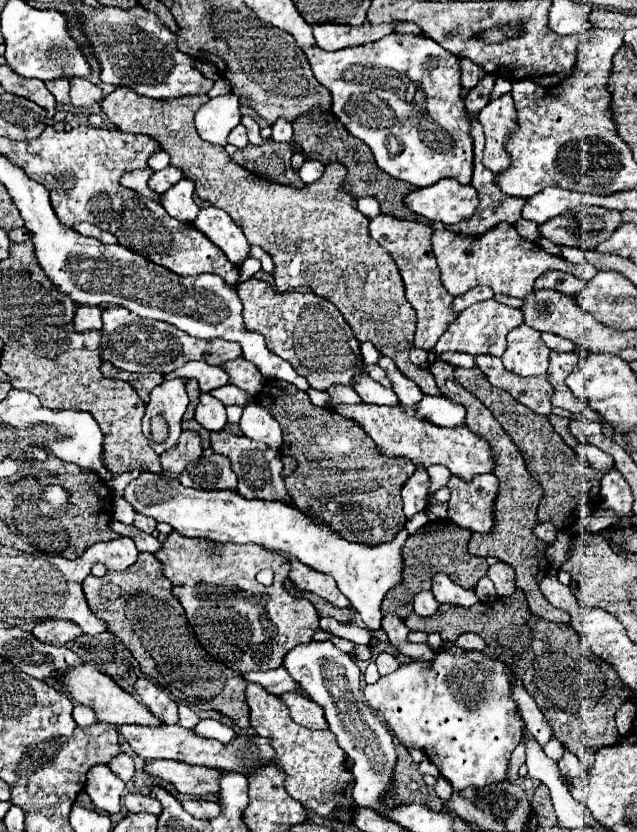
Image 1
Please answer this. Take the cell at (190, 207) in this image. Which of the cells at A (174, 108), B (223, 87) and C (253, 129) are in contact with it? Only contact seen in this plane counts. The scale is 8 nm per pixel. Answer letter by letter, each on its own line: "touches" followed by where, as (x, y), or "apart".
A: touches (191, 181)
B: apart
C: apart

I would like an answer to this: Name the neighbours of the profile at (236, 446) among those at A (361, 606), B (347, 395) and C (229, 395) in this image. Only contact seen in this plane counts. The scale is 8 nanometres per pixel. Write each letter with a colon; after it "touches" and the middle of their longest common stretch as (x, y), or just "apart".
A: touches (261, 499)
B: apart
C: apart

